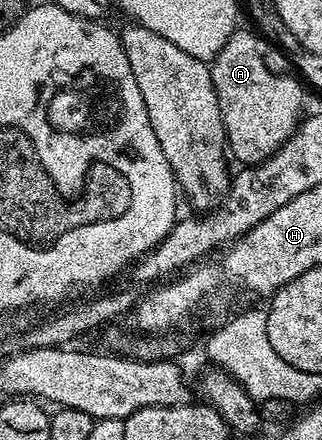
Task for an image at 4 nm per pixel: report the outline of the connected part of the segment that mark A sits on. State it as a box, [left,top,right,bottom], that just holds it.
[210,28,305,164]

